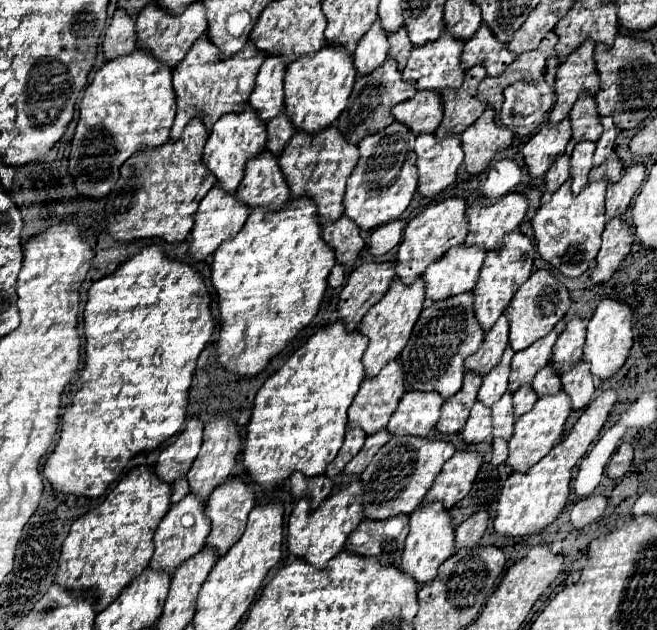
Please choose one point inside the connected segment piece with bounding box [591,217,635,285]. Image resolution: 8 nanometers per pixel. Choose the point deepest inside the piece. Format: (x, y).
(617, 238)

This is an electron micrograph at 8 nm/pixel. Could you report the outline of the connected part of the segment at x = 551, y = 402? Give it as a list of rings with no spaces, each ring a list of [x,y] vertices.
[[[561,391],[555,397],[541,397],[529,413],[525,413],[523,417],[517,417],[515,433],[509,441],[507,465],[511,465],[513,471],[527,473],[535,463],[539,463],[559,443],[569,415],[571,415],[571,399],[567,397],[567,393]]]

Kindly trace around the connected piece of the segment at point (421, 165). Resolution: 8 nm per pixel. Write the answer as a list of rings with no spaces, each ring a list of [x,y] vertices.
[[[419,135],[415,153],[419,173],[417,191],[423,197],[437,197],[457,179],[457,169],[463,163],[463,149],[457,135],[449,135],[443,141],[437,141],[435,135]]]

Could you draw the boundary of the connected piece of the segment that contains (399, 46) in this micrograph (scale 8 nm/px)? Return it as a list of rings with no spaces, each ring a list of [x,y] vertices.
[[[403,27],[399,29],[399,33],[391,33],[391,37],[389,37],[389,57],[397,61],[399,71],[405,69],[411,47],[413,47],[413,45],[411,45],[411,41],[409,41],[409,37],[407,37],[407,31],[405,31]]]

